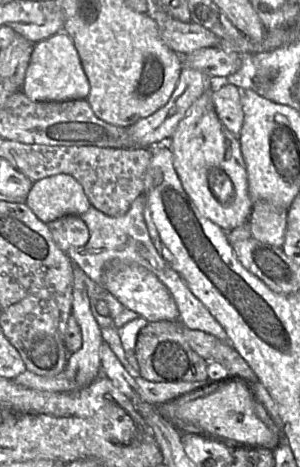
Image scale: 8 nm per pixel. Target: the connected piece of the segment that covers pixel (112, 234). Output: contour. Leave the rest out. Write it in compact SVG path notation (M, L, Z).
M142 193L132 202L128 211L119 217L105 215L93 206L90 206L85 213L79 215L89 229L89 240L84 246L70 247L66 253L74 265L79 266L96 284L102 285L105 268L116 259L116 249L118 249L120 245L125 244L129 238L140 241L150 250L154 259L155 255L160 255L153 245L144 220L143 212L145 204L146 195Z

